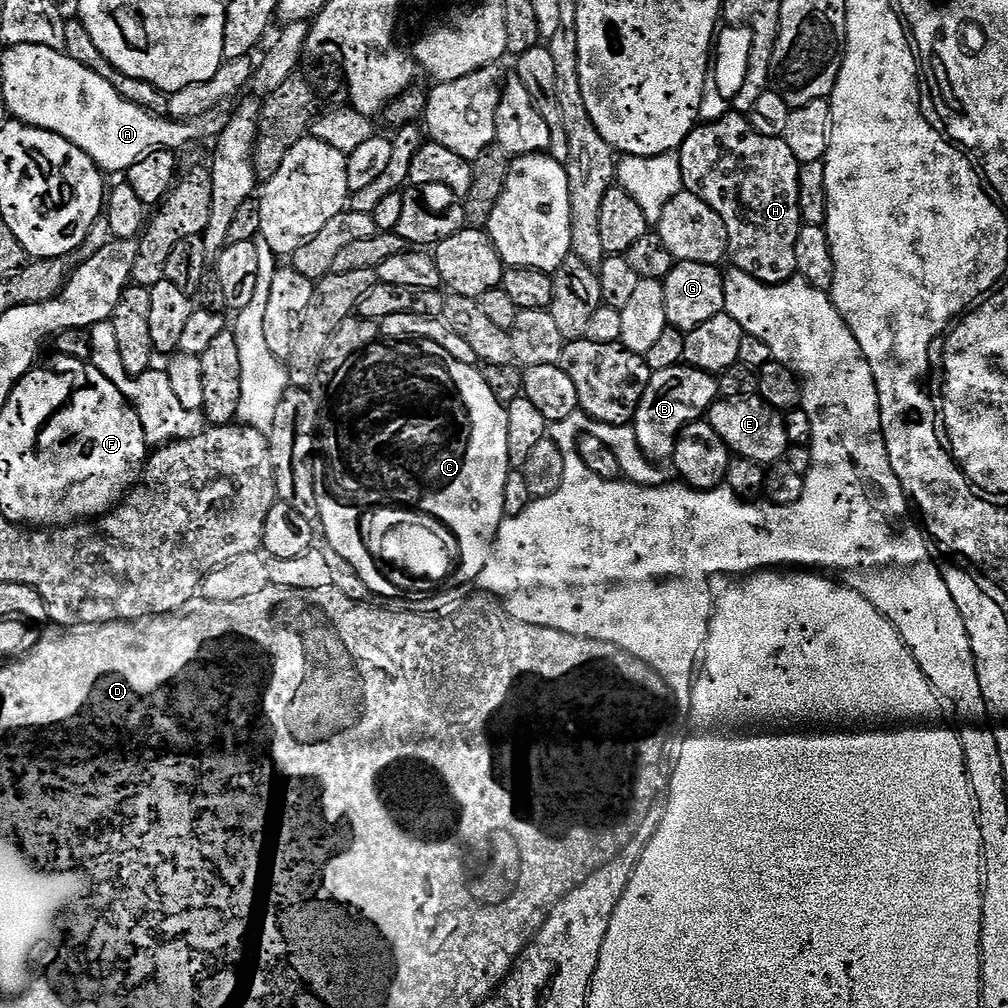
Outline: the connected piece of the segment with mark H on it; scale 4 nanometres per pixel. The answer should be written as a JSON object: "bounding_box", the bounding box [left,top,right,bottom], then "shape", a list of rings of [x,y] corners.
{"bounding_box":[678,110,802,284],"shape":[[[731,110],[716,121],[697,123],[689,136],[682,142],[682,146],[678,149],[678,155],[680,157],[680,165],[682,166],[683,191],[702,198],[702,202],[706,202],[706,206],[710,206],[716,211],[718,218],[722,218],[722,222],[726,226],[726,234],[728,235],[728,256],[730,260],[737,264],[737,269],[740,272],[745,272],[754,278],[758,278],[763,284],[781,284],[793,279],[797,275],[794,246],[798,242],[798,234],[802,227],[800,203],[798,202],[798,178],[800,177],[801,163],[794,158],[794,153],[790,151],[790,146],[786,146],[783,138],[760,134],[752,125],[751,119],[747,115]]]}

